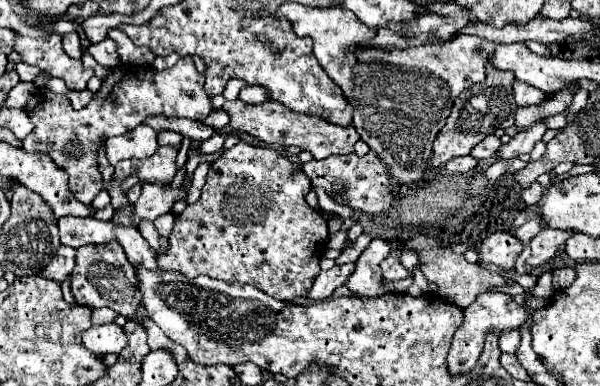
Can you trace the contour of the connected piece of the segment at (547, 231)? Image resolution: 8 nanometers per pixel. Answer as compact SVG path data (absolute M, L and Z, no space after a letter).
M544 226L532 240L530 240L530 248L532 248L532 256L528 258L528 264L530 266L540 266L544 262L548 262L558 246L562 242L566 242L570 236L568 230L558 230L558 228L548 228Z

